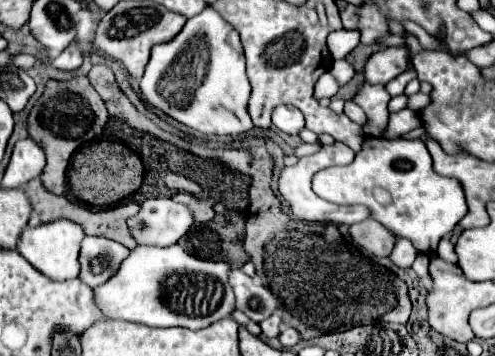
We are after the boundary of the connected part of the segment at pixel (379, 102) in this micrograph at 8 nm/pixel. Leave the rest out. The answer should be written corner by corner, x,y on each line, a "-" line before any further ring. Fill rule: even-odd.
363,83
357,91
357,95
353,97
353,103
357,103
369,117
369,123
365,125
365,133
367,135
381,135
383,127
387,125
387,103
389,103
391,95
387,93
385,85
371,85
371,83

